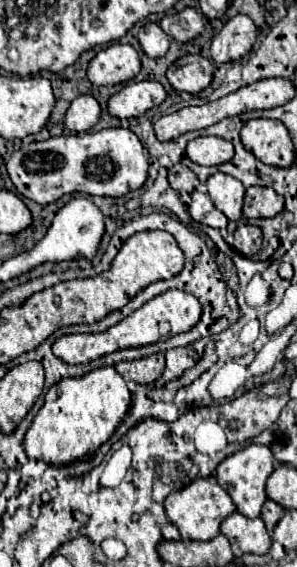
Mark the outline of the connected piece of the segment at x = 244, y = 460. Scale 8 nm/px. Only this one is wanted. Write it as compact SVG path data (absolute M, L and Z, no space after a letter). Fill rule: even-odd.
M250 444L242 448L240 452L228 456L218 468L216 468L216 480L218 484L230 494L240 514L246 518L258 518L262 512L262 504L268 500L266 496L266 480L274 472L274 456L266 446Z

